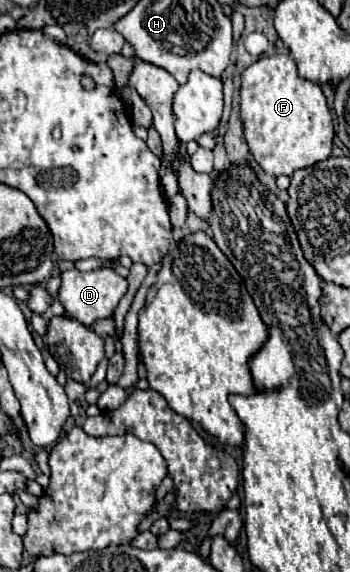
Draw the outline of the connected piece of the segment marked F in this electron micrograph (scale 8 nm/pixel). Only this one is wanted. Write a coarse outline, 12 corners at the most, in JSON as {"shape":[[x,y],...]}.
{"shape":[[290,56],[242,74],[244,136],[272,176],[332,156],[318,84]]}

